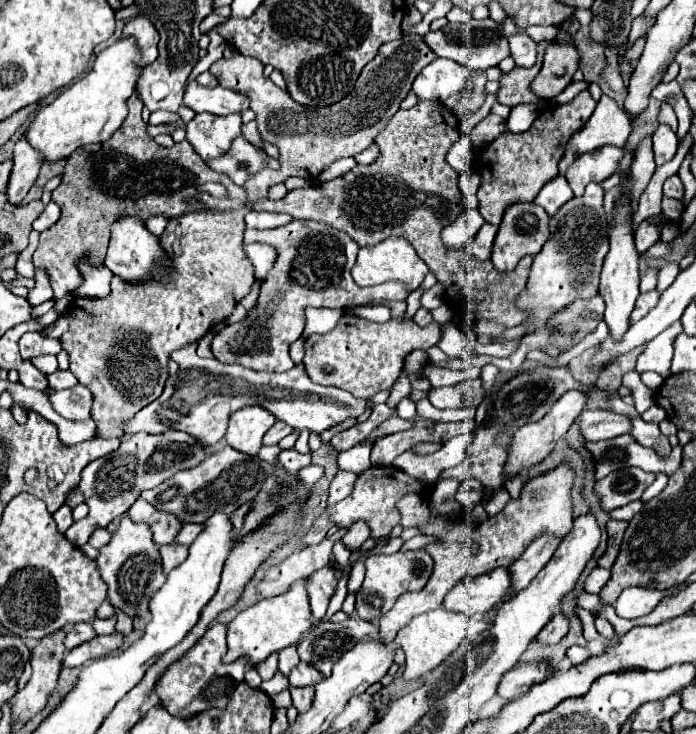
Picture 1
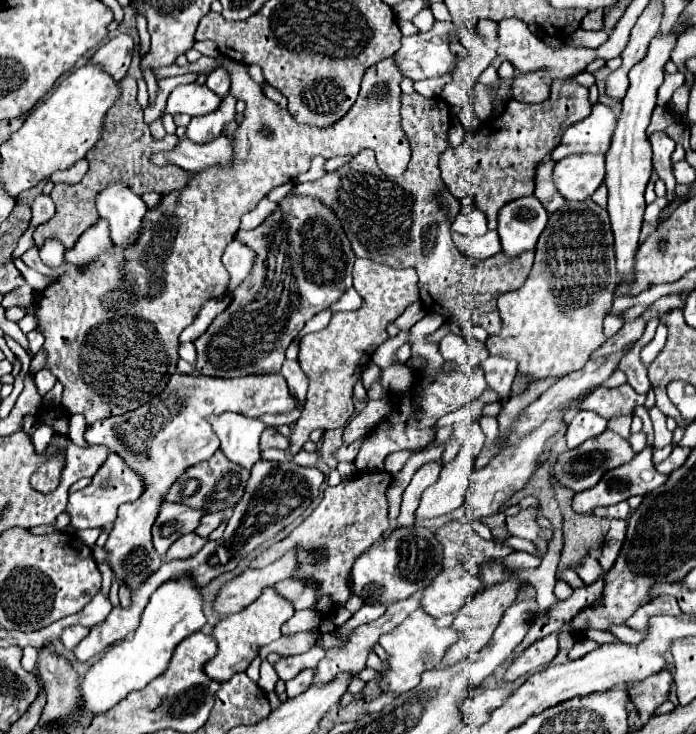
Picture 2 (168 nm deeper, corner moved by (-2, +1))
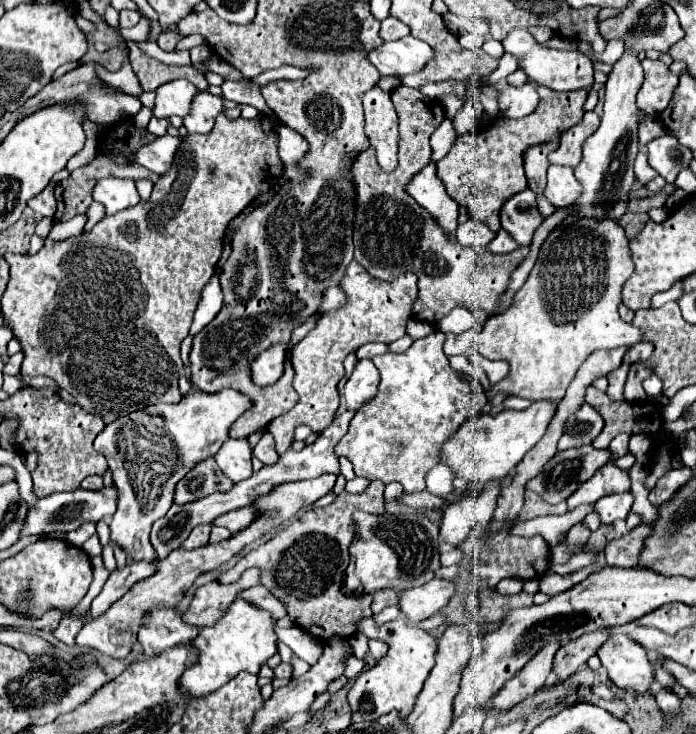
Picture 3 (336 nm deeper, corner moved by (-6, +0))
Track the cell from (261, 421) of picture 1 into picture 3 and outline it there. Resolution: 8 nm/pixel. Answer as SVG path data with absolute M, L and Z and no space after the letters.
M226 439L216 455L216 463L232 483L240 483L252 475L250 457L252 449L246 439Z

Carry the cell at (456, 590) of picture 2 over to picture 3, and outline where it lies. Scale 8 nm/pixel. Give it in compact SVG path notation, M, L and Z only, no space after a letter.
M432 579L420 587L412 587L398 595L398 609L410 623L420 623L438 613L454 595L454 585L446 579Z

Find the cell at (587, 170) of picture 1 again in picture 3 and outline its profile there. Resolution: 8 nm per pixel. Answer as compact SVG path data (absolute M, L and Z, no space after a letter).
M548 167L548 183L544 189L546 199L556 207L568 207L572 205L572 201L576 199L576 195L580 195L580 185L576 183L574 171L568 167Z

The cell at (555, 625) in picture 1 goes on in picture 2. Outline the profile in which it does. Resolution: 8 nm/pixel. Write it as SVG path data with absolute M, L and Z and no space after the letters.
M550 634L546 638L536 640L528 650L524 650L506 670L504 680L516 680L522 674L528 674L532 670L542 668L544 664L552 662L558 654L558 634Z

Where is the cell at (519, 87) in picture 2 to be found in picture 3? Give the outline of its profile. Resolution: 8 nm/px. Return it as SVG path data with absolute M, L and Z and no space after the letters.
M528 83L524 87L508 87L502 91L498 97L498 107L500 113L498 117L508 117L508 119L520 119L530 115L538 105L538 93L536 85Z

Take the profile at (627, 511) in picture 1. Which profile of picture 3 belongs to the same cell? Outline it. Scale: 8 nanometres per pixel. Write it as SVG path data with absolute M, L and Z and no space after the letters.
M632 491L606 495L604 499L600 499L600 503L596 503L596 513L600 515L602 523L610 525L614 519L626 519L632 503L634 503Z

